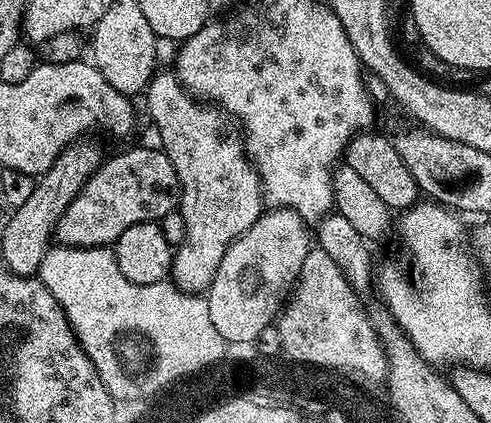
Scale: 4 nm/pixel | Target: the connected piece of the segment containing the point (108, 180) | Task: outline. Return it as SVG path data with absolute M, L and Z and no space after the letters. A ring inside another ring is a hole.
M159 147L128 149L101 160L100 170L78 191L56 224L55 240L70 247L112 247L134 223L160 222L180 208L180 180L174 163Z

